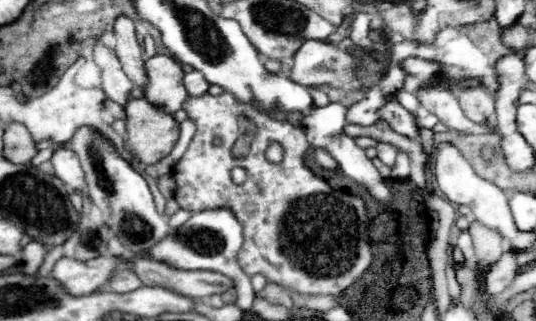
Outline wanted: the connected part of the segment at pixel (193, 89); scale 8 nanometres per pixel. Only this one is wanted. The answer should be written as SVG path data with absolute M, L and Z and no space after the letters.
M195 69L187 71L183 75L183 85L185 85L185 89L187 89L189 95L203 95L209 89L209 83L205 81L205 77L199 71L195 71Z

